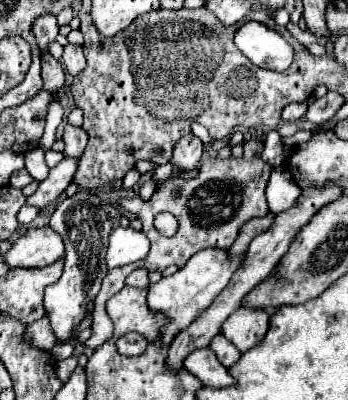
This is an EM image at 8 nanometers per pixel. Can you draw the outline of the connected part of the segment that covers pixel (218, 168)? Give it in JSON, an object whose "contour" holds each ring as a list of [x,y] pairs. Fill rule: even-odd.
{"contour":[[[250,140],[246,142],[244,148],[244,156],[240,160],[236,158],[224,158],[224,160],[216,160],[216,158],[208,158],[206,162],[200,164],[198,176],[184,180],[184,178],[176,178],[172,176],[172,180],[168,184],[164,184],[164,188],[156,188],[156,192],[152,194],[152,198],[146,202],[140,196],[134,196],[132,200],[126,198],[120,202],[122,208],[126,208],[128,212],[136,212],[140,222],[142,222],[142,232],[150,238],[150,252],[144,260],[136,262],[136,264],[128,264],[128,266],[120,266],[114,268],[106,274],[104,284],[100,294],[96,296],[96,310],[94,310],[94,322],[92,322],[92,336],[86,340],[85,348],[96,349],[102,342],[106,342],[110,338],[108,328],[110,326],[110,318],[106,316],[106,302],[110,296],[114,296],[116,292],[120,292],[124,288],[124,280],[128,278],[128,274],[136,268],[146,268],[146,270],[158,270],[162,272],[168,266],[178,266],[182,268],[198,250],[214,246],[214,248],[230,248],[232,242],[238,236],[238,230],[244,222],[248,222],[254,216],[266,216],[268,214],[268,204],[266,204],[266,184],[272,172],[272,166],[266,164],[262,160],[262,142]],[[176,186],[176,192],[180,192],[178,198],[170,196],[172,188]],[[162,210],[172,212],[178,218],[178,234],[172,238],[164,238],[162,234],[158,234],[158,230],[154,228],[154,216]]]}

